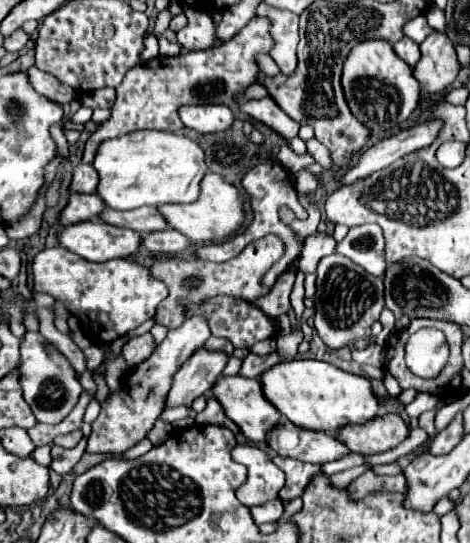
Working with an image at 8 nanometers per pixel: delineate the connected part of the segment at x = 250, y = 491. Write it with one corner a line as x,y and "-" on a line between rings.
238,443
232,449
232,459
248,469
246,481
236,491
240,503
254,507
278,499
278,491
284,487
284,473
272,463
266,451

